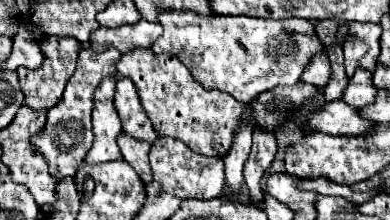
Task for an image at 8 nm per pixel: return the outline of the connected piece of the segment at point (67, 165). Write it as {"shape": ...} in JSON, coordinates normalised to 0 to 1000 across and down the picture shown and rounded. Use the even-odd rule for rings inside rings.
{"shape":[[[236,214],[210,223],[205,259],[200,259],[195,323],[179,350],[179,368],[169,377],[169,414],[159,432],[159,459],[123,505],[123,550],[118,550],[113,605],[82,632],[92,677],[108,686],[108,705],[118,714],[118,732],[128,750],[128,786],[138,786],[144,805],[174,805],[174,795],[190,805],[205,732],[215,723],[215,705],[236,668],[241,595],[236,595],[231,514],[241,495],[241,405],[251,405],[251,386],[272,350],[297,359],[303,259],[308,259],[303,223],[272,223],[262,241],[246,241]]]}

